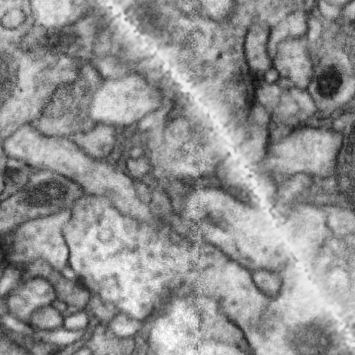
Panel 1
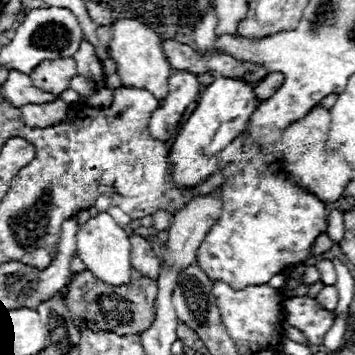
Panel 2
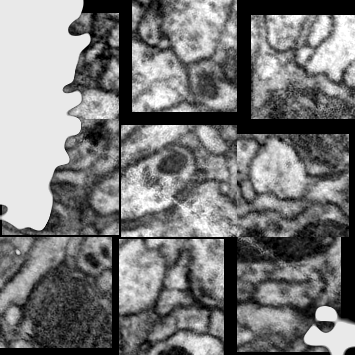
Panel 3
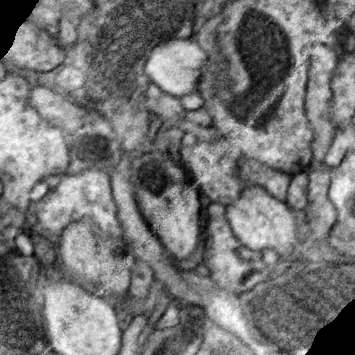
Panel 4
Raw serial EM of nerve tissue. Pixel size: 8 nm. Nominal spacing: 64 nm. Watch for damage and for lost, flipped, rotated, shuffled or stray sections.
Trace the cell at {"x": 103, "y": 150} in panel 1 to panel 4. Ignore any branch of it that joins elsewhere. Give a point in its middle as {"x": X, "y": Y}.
{"x": 168, "y": 109}

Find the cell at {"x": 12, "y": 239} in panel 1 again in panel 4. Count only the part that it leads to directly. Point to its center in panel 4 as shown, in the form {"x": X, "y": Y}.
{"x": 6, "y": 135}

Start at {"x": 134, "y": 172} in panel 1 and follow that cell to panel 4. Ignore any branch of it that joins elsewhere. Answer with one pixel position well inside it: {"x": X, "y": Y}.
{"x": 104, "y": 70}

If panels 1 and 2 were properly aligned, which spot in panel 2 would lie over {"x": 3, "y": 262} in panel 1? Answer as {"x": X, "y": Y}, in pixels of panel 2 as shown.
{"x": 270, "y": 349}

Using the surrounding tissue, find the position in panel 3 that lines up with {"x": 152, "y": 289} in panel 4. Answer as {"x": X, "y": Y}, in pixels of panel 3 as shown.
{"x": 65, "y": 173}

